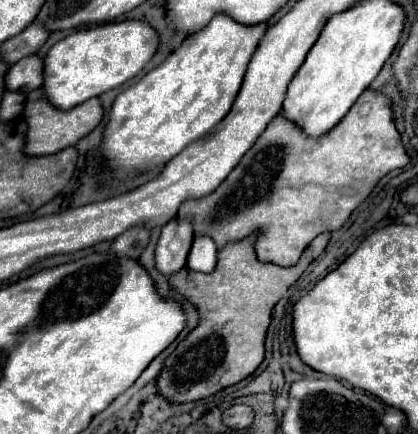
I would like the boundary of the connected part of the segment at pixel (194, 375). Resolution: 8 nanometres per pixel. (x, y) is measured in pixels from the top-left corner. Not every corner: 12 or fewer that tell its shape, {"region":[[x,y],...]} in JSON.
{"region":[[254,237],[170,287],[198,325],[164,359],[158,395],[178,405],[246,379],[272,307],[326,249],[260,263]]}

